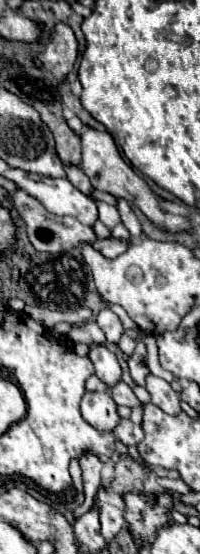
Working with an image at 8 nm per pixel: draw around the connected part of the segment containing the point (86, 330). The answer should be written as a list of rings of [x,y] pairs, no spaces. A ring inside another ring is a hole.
[[[87,321],[85,325],[75,325],[69,333],[67,333],[67,337],[71,339],[71,341],[77,341],[77,343],[91,343],[91,341],[95,341],[95,343],[105,343],[105,333],[101,331],[101,327],[95,323],[95,321]]]

